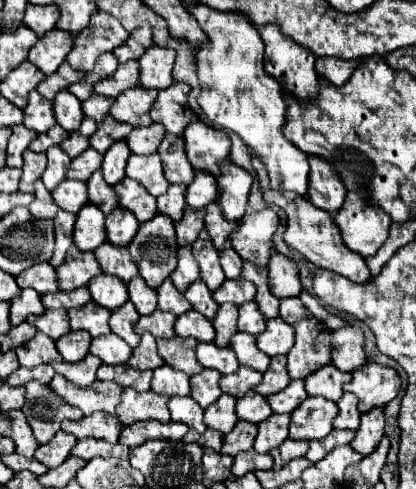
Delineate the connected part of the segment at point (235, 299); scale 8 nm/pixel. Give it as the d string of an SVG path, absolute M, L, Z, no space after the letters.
M243 278L239 280L225 280L215 292L213 292L213 298L219 302L219 304L225 304L225 302L233 302L237 306L241 306L243 302L249 302L255 298L255 286Z

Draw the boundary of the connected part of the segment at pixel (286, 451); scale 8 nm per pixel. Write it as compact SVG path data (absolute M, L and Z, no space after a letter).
M285 440L281 446L273 448L269 454L273 456L275 464L273 464L273 470L281 470L287 462L295 460L295 458L301 458L305 456L309 450L309 442L293 442L293 440Z

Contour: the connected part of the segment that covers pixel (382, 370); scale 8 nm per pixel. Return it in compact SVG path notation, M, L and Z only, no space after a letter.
M367 362L365 368L355 370L353 380L345 384L345 392L353 392L359 398L361 412L383 408L399 394L399 388L399 374L393 368L375 362Z

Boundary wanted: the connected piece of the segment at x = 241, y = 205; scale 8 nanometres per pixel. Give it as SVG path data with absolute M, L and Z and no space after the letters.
M225 162L225 166L221 166L221 178L217 178L217 182L221 212L231 222L241 222L249 202L249 190L253 182L251 174L231 162Z

